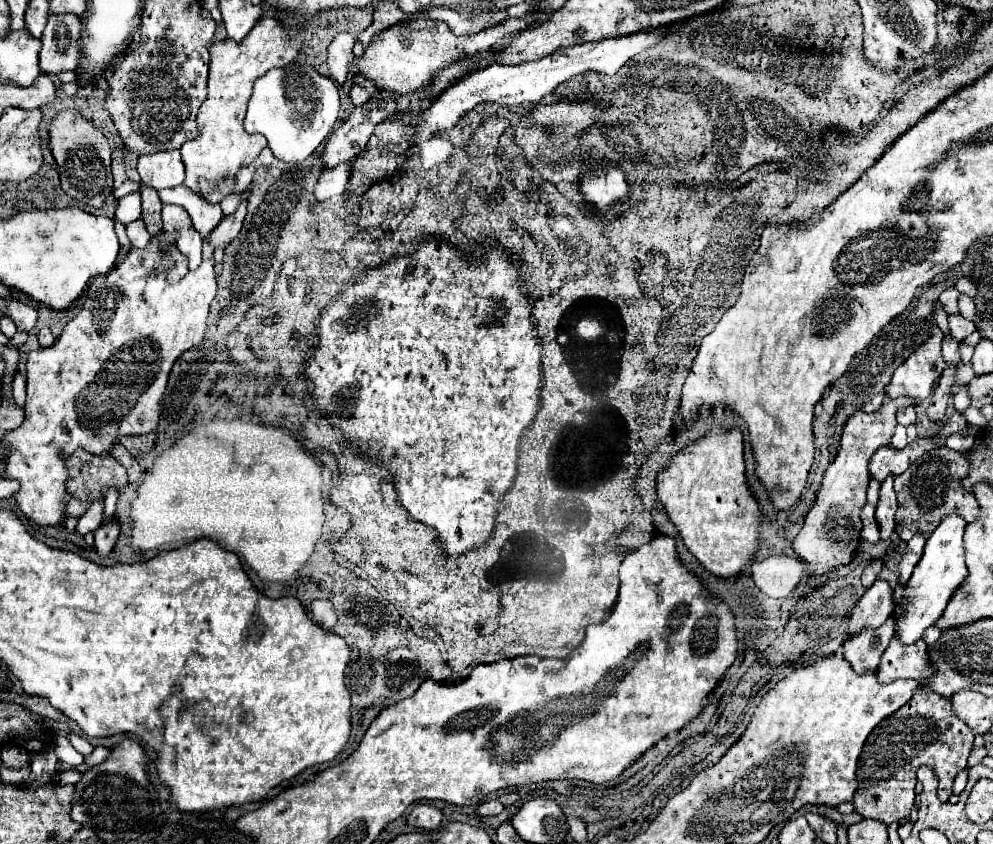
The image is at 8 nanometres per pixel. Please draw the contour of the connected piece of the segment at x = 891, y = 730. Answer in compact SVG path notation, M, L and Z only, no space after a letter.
M918 689L898 713L886 717L870 733L856 771L858 789L854 793L854 807L862 817L886 825L908 819L914 805L916 773L922 765L928 765L936 773L940 801L948 801L952 795L952 781L966 767L974 741L972 729L954 717L950 705L950 699L938 697L938 693L930 689Z

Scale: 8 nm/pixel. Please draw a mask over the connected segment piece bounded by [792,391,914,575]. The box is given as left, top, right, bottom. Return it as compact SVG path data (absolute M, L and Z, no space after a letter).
M884 391L884 401L878 411L874 413L854 413L852 419L848 419L844 431L842 431L842 447L836 455L836 459L828 465L822 487L818 491L816 503L812 511L806 515L802 531L792 541L794 551L802 561L810 565L810 575L822 575L830 571L836 565L844 565L850 561L852 553L856 551L860 543L860 511L866 503L866 487L870 481L870 457L874 451L882 445L888 445L894 429L896 429L896 411L900 407L910 407L912 397L896 397L892 399Z

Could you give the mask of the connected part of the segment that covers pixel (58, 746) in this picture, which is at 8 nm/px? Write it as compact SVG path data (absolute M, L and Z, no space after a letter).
M60 735L54 737L54 753L56 753L58 761L68 763L70 767L78 767L84 761L84 757L70 745L70 741L66 737L60 737Z

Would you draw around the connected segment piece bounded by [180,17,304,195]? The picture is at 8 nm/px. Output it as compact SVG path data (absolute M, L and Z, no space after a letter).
M260 19L260 23L246 35L246 41L234 45L234 41L226 39L210 47L210 77L208 77L208 97L200 105L198 113L198 131L200 135L182 145L182 161L186 165L186 181L184 185L192 189L196 195L200 193L198 181L206 179L210 185L218 185L222 179L232 179L244 165L250 165L260 151L266 147L266 139L262 135L250 135L244 131L242 121L246 113L246 103L252 95L254 81L262 77L272 67L286 67L298 55L298 49L304 41L304 33L286 33L282 25L272 19Z

